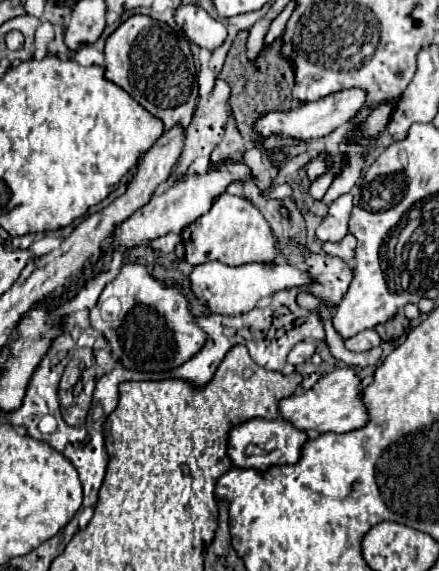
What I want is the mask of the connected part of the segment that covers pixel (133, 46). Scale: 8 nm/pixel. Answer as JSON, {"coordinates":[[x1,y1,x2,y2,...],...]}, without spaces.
{"coordinates":[[151,16,127,18,105,42,105,78,121,86,147,112,161,118,165,130,187,126,197,106,197,68,189,42,183,34,163,28]]}

